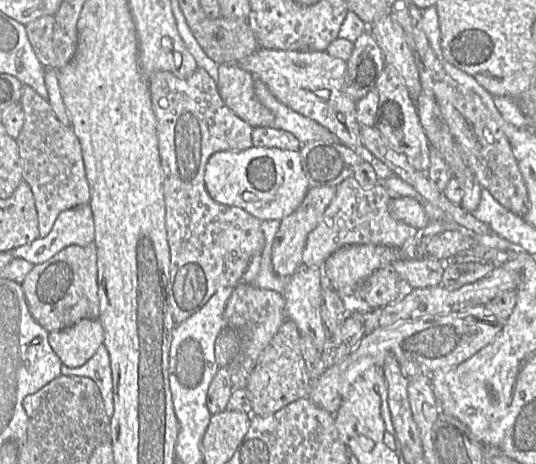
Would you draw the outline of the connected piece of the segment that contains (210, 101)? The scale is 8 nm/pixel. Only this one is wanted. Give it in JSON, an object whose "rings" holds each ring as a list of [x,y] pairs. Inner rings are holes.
{"rings":[[[203,68],[197,70],[188,78],[182,79],[169,71],[160,71],[152,74],[148,78],[149,91],[153,104],[156,121],[157,121],[157,137],[158,148],[163,171],[163,193],[165,202],[165,227],[167,232],[167,240],[170,250],[170,280],[169,280],[169,296],[172,316],[176,325],[184,322],[189,317],[197,313],[207,301],[219,290],[225,287],[235,287],[240,283],[241,278],[247,270],[252,258],[261,253],[265,239],[261,229],[261,220],[252,216],[248,212],[237,208],[219,204],[215,202],[208,194],[205,187],[205,169],[211,155],[220,151],[243,151],[252,147],[252,131],[248,123],[235,115],[223,102],[217,87],[217,83]]]}

